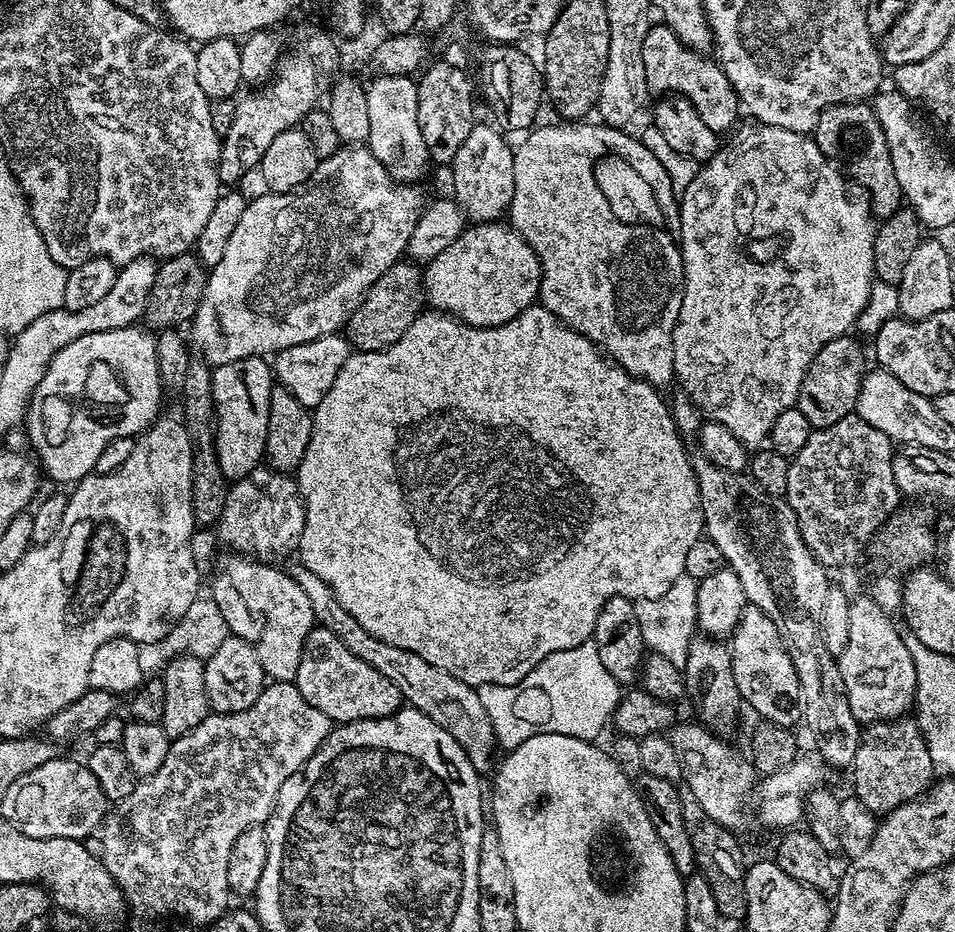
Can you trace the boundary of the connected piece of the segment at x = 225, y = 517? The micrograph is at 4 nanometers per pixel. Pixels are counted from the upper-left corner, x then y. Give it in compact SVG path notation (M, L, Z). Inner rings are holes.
M261 466L229 487L226 506L214 532L220 535L226 547L233 548L233 553L254 554L260 562L272 562L275 556L295 553L299 549L303 525L304 499L295 479L271 466Z

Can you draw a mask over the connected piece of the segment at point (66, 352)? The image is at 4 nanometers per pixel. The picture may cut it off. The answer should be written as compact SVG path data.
M119 328L74 338L70 346L62 346L54 354L46 374L42 374L42 382L38 382L28 401L26 413L28 440L36 451L35 459L43 475L49 481L60 486L72 486L93 475L98 454L102 454L109 442L114 442L114 438L139 437L161 415L160 399L166 396L166 392L160 383L156 336L141 328Z

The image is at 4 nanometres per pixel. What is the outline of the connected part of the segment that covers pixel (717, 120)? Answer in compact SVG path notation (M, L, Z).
M656 22L649 27L646 42L642 42L642 63L646 66L646 82L653 93L684 96L694 106L694 110L698 110L698 114L702 114L702 122L706 122L706 126L710 126L710 130L724 134L724 131L735 122L736 115L741 115L740 99L736 96L734 86L730 86L730 78L726 78L726 74L720 69L719 63L707 55L688 48L665 23Z

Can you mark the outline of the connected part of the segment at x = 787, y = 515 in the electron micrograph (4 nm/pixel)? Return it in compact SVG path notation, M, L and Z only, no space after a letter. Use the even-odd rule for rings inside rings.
M702 454L692 456L692 469L700 487L700 505L704 511L704 532L707 539L716 543L723 563L734 574L738 574L748 604L762 610L762 614L766 614L766 618L770 618L770 622L778 626L778 634L790 654L790 662L794 662L794 674L798 674L800 683L802 720L805 725L808 723L808 728L816 739L815 751L825 765L832 767L833 764L836 768L847 769L860 745L862 725L850 710L837 657L832 656L830 650L826 650L826 642L822 642L820 623L822 605L826 603L830 587L829 573L806 546L794 510L788 505L787 499L766 494L758 485L753 484L751 475L722 470Z

